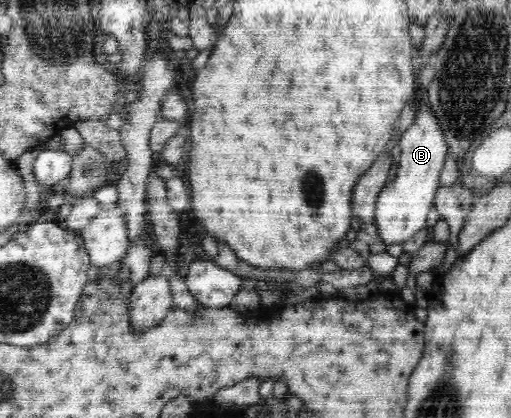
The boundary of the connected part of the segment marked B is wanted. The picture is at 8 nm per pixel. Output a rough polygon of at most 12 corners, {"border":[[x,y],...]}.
{"border":[[430,108],[398,138],[377,198],[385,248],[428,227],[447,139]]}

